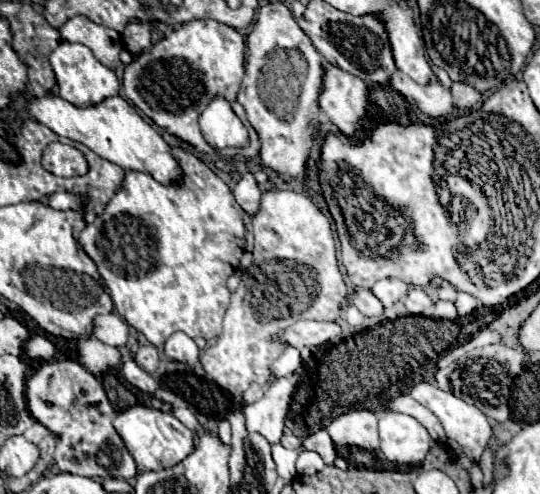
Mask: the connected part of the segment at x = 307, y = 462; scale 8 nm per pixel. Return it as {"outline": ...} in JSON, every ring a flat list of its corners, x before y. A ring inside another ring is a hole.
{"outline":[[305,450,299,455,299,459,297,459,296,470,299,476,304,472,307,475,313,475,320,472,324,466,325,462,317,452]]}

